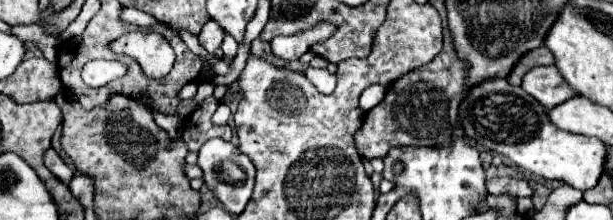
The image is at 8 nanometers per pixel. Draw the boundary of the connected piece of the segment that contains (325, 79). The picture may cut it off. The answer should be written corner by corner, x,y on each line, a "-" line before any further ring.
307,66
303,74
307,76
307,80
309,80
319,92
331,94
331,92
335,90
335,82
337,82
335,74
329,74
327,70
315,70
315,68
311,68
311,66

